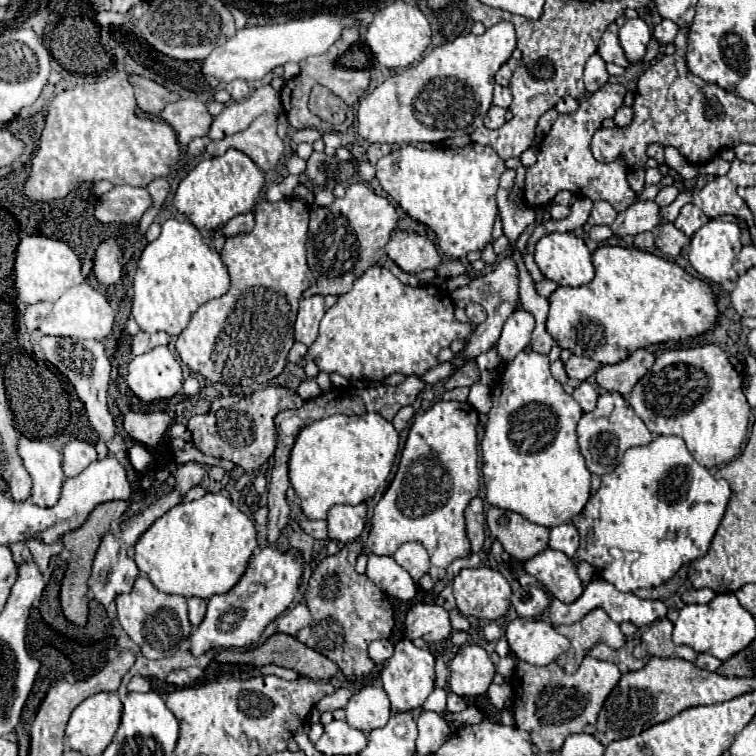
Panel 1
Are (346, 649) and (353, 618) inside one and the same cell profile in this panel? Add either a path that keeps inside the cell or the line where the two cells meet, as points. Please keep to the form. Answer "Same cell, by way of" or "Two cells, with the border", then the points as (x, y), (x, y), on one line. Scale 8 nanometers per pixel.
Same cell, by way of (355, 630)

